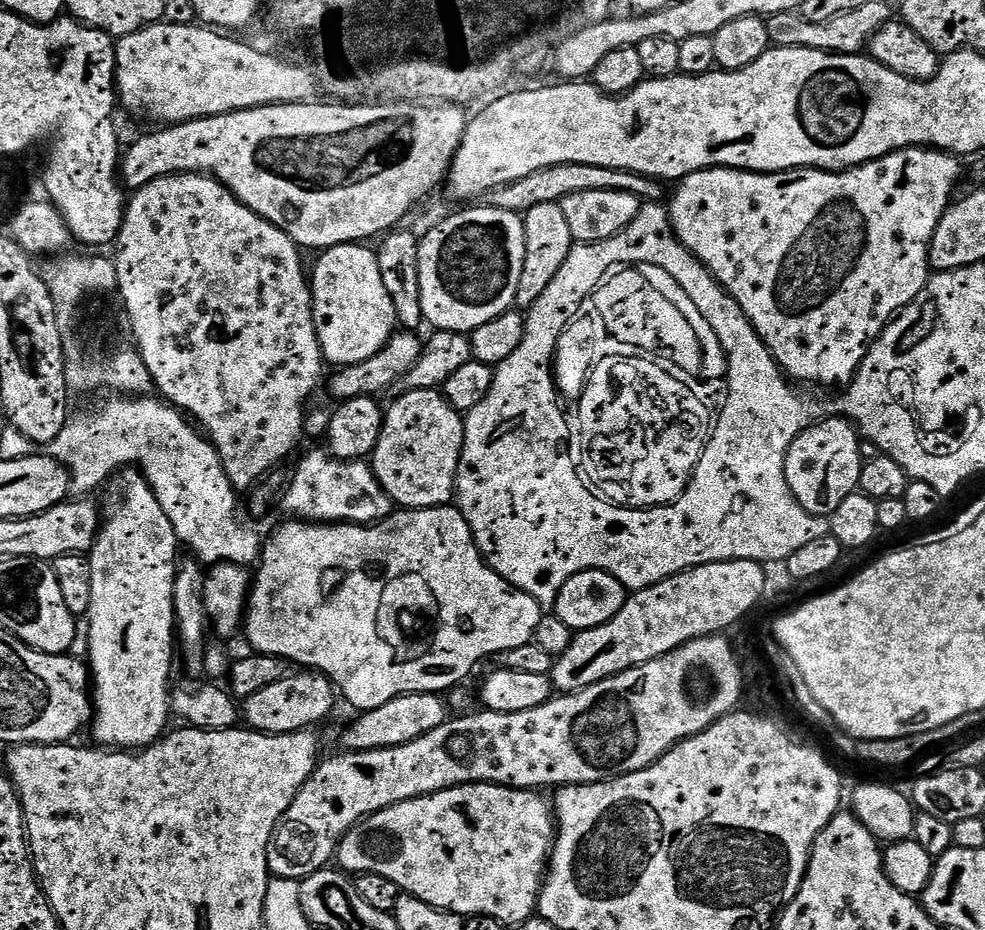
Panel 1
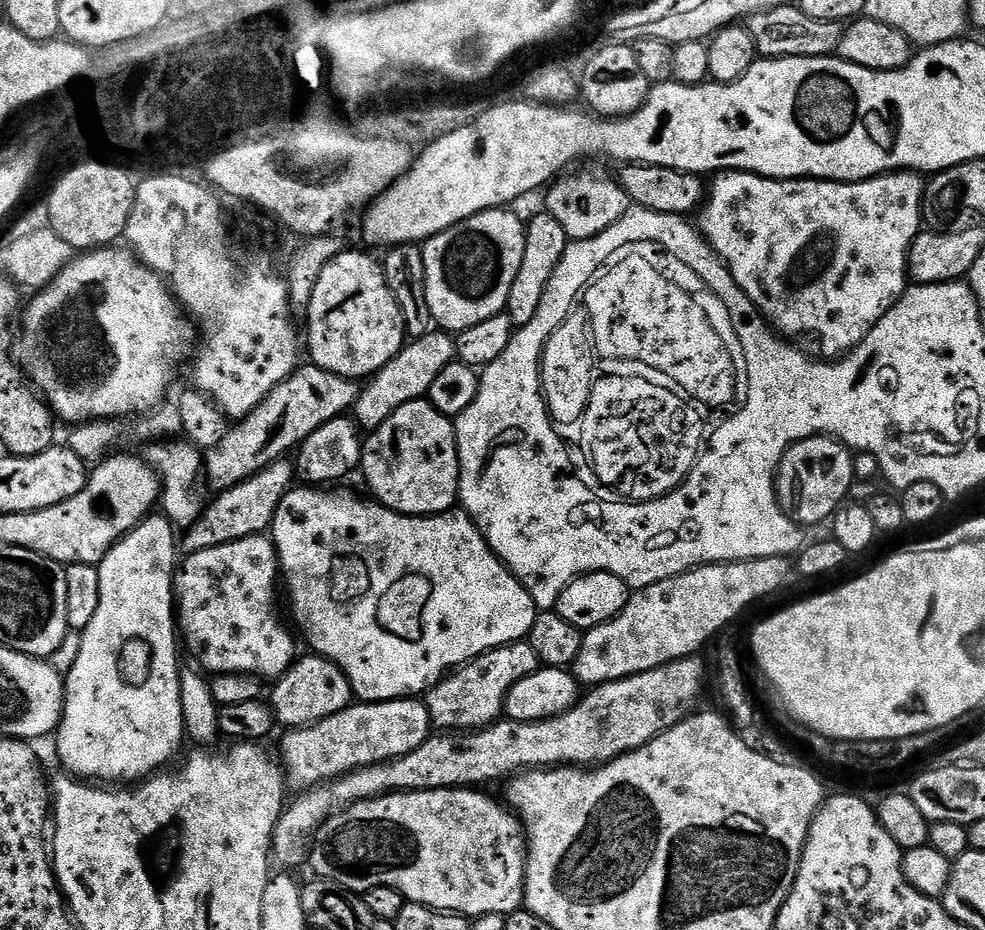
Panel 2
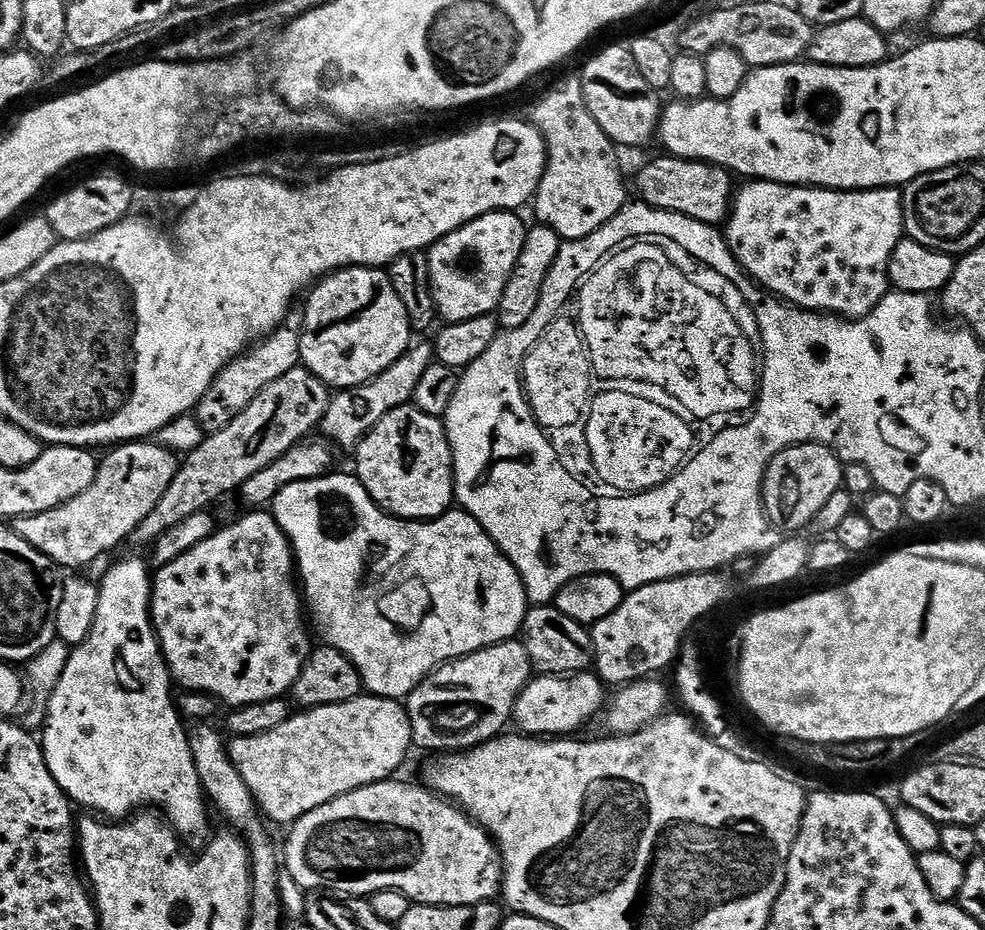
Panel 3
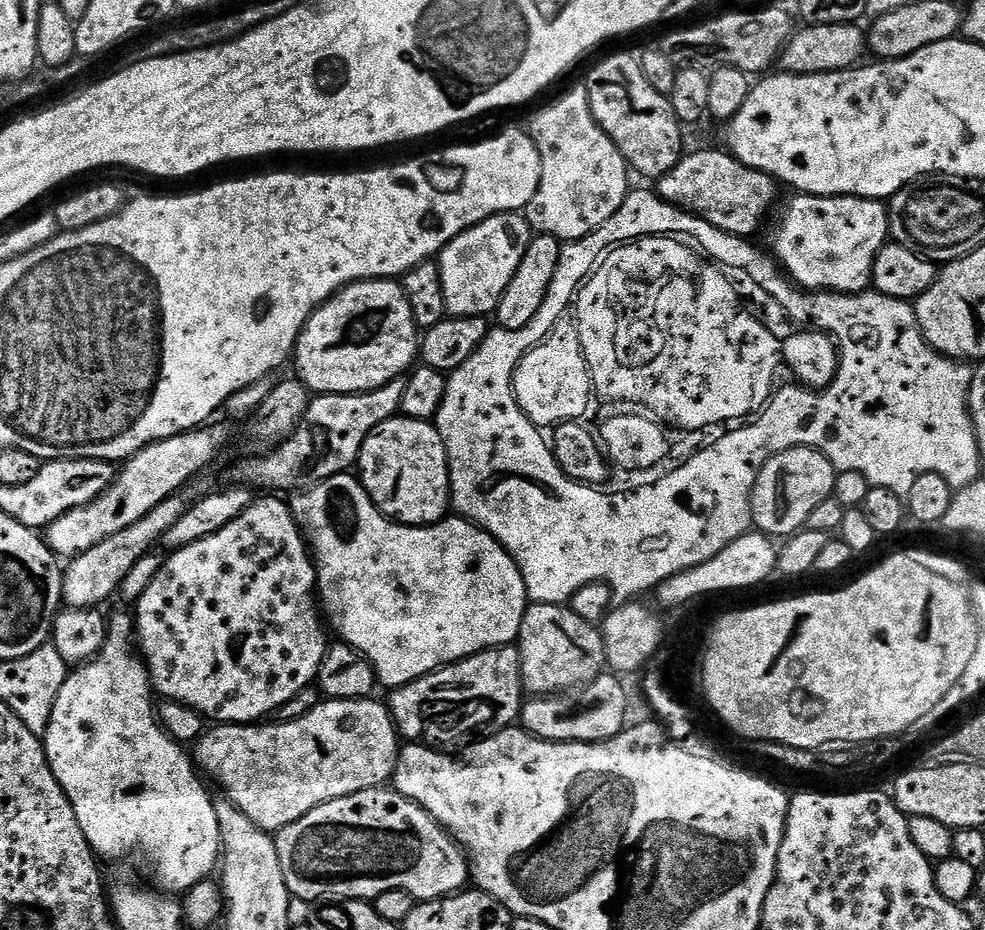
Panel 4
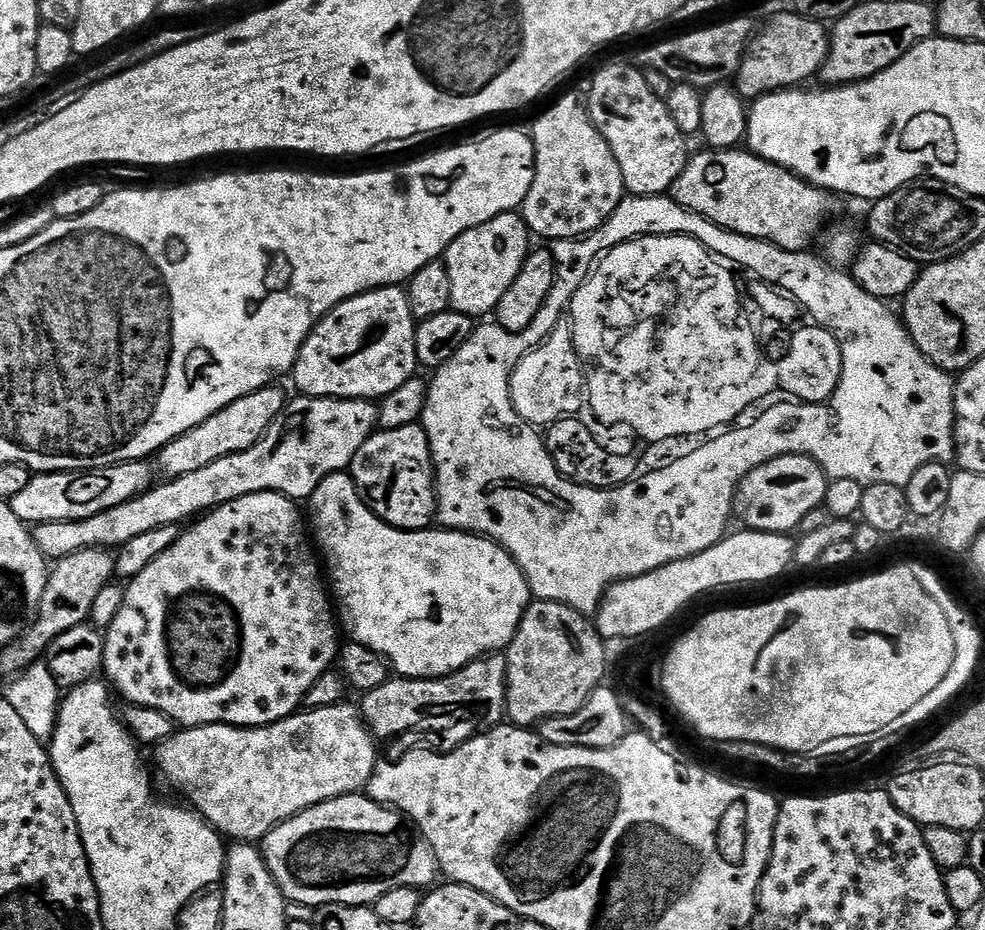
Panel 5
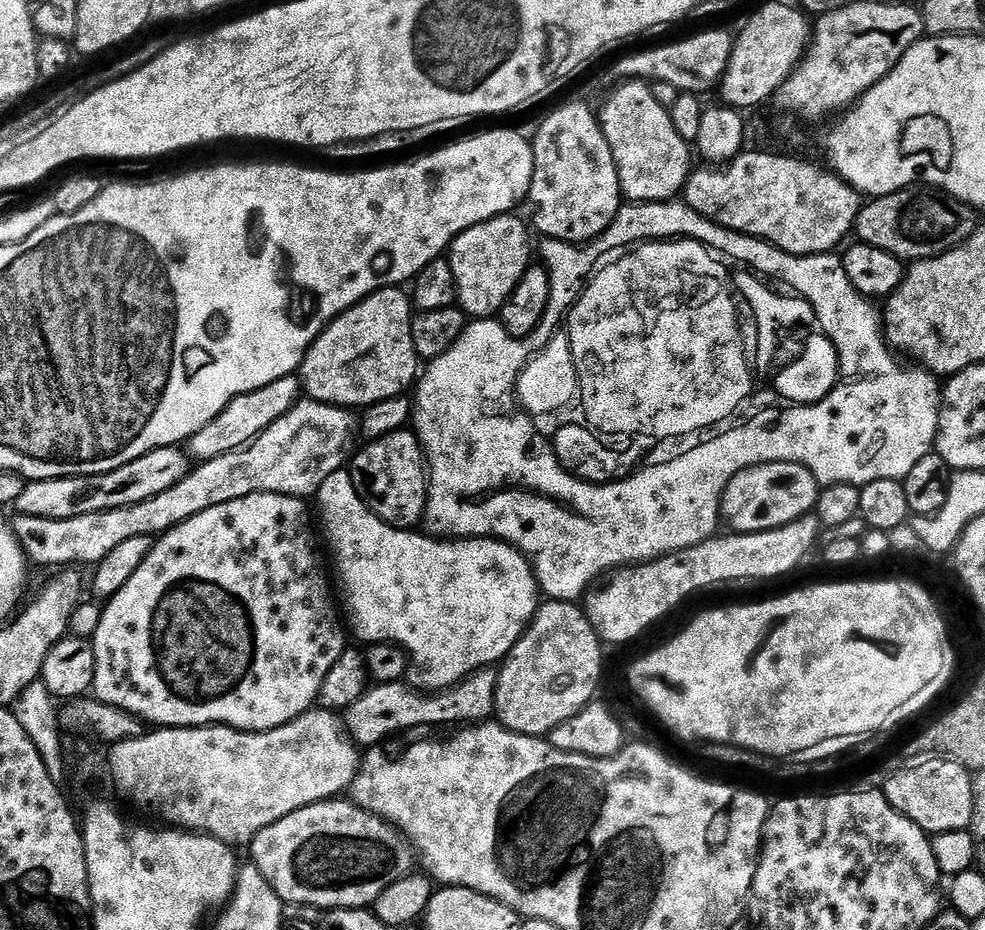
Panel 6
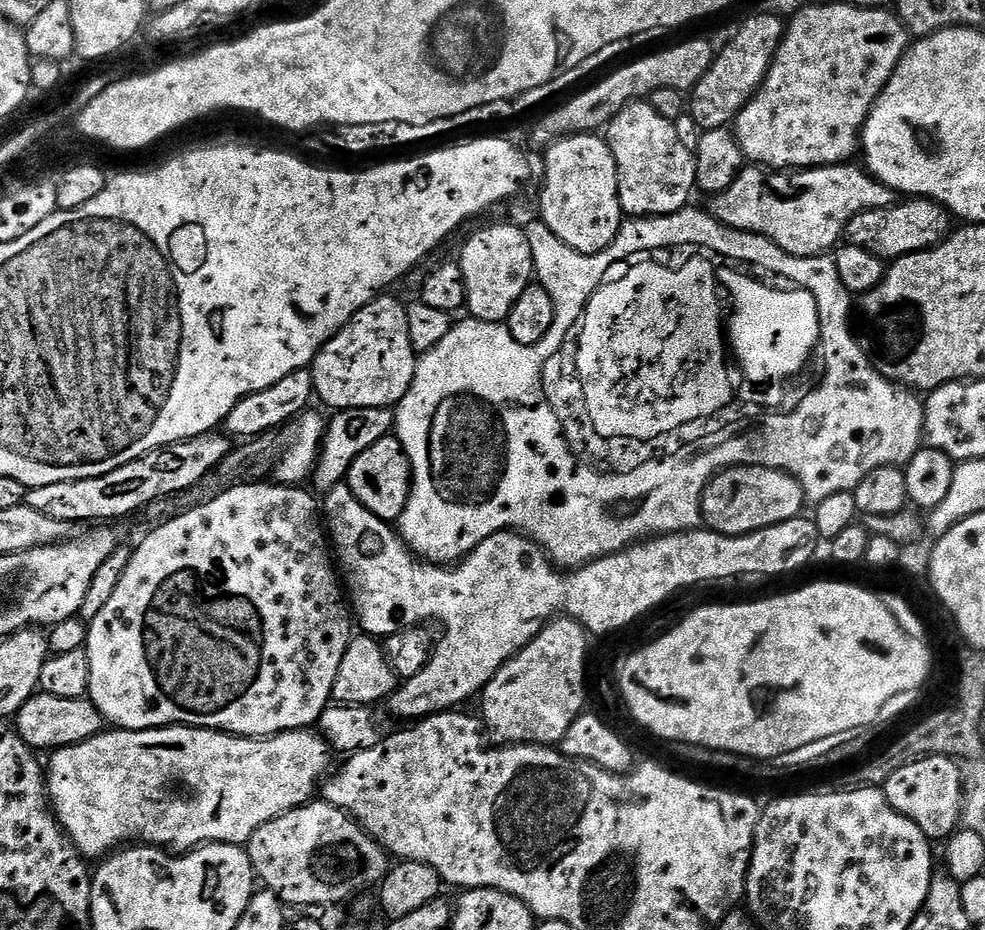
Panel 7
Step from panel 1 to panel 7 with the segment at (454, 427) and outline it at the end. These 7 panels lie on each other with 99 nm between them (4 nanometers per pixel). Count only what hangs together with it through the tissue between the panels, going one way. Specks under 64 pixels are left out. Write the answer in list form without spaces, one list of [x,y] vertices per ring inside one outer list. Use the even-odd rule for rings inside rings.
[[[392,434],[378,438],[378,442],[370,446],[370,450],[362,450],[362,454],[354,458],[346,483],[354,498],[358,498],[358,502],[362,502],[362,506],[366,506],[370,514],[385,522],[399,521],[412,493],[412,467],[402,442]]]

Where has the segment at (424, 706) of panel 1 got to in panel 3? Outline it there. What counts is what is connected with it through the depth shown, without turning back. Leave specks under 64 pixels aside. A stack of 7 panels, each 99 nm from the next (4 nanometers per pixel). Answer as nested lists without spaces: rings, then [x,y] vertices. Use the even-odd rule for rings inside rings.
[[[361,694],[350,702],[297,711],[286,722],[282,722],[282,726],[274,726],[274,730],[266,734],[232,736],[228,753],[238,774],[242,774],[242,782],[246,782],[250,788],[250,794],[256,799],[256,807],[261,813],[271,823],[273,820],[276,824],[291,826],[310,814],[310,810],[342,794],[350,794],[362,786],[395,777],[399,773],[396,771],[403,766],[408,751],[413,751],[413,748],[407,707],[400,700]]]

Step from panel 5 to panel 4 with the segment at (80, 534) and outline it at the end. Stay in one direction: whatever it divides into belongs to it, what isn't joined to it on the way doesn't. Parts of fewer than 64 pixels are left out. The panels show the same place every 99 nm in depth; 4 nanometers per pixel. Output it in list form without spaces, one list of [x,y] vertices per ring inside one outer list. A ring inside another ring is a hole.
[[[398,379],[372,392],[351,392],[341,396],[320,394],[309,399],[300,425],[267,454],[252,454],[256,456],[238,461],[232,468],[232,476],[236,479],[233,481],[253,490],[268,488],[264,490],[291,493],[307,484],[319,484],[331,476],[347,473],[359,458],[365,438],[382,422],[400,412],[404,386],[405,381]]]

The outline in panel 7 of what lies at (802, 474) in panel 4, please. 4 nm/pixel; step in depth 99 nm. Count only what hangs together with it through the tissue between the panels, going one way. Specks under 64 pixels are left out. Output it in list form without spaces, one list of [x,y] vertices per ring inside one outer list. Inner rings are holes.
[[[741,466],[717,472],[702,494],[702,520],[722,536],[749,536],[763,528],[795,520],[806,508],[802,486],[788,472],[776,468]]]

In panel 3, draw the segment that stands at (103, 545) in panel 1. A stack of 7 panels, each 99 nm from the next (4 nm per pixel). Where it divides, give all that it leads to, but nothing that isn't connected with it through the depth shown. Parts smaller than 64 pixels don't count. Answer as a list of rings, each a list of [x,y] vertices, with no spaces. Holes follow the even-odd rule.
[[[147,559],[144,560],[120,560],[117,564],[115,561],[109,567],[106,575],[99,581],[100,597],[98,598],[98,610],[94,618],[92,632],[86,638],[86,642],[77,644],[71,649],[71,656],[66,662],[65,669],[62,670],[62,676],[58,679],[56,689],[53,690],[53,694],[47,702],[47,716],[42,728],[44,757],[54,782],[58,782],[58,786],[68,795],[73,805],[80,807],[81,804],[82,807],[88,808],[84,810],[87,810],[89,813],[95,814],[100,818],[107,818],[112,822],[123,821],[125,818],[131,817],[141,810],[161,808],[161,810],[156,810],[163,813],[178,837],[183,838],[185,841],[187,839],[201,839],[200,841],[203,841],[205,839],[204,831],[208,828],[208,812],[210,813],[210,808],[206,803],[204,787],[198,778],[198,770],[194,766],[194,754],[190,754],[188,728],[178,711],[178,704],[174,696],[172,700],[172,688],[174,689],[172,673],[168,671],[168,664],[164,661],[164,651],[160,648],[160,639],[156,637],[156,628],[152,625],[153,577],[150,575],[150,572],[148,576],[150,564]]]

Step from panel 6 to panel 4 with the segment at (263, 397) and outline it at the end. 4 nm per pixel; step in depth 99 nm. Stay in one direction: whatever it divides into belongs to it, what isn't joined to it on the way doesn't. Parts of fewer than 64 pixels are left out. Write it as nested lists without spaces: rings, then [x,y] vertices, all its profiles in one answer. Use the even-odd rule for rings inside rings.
[[[215,424],[193,428],[191,432],[180,432],[177,436],[147,444],[141,452],[123,461],[121,468],[124,469],[121,472],[119,469],[113,475],[112,485],[101,496],[86,506],[71,508],[62,514],[62,518],[43,529],[42,539],[48,549],[60,558],[77,556],[80,552],[90,550],[90,546],[98,546],[98,542],[110,538],[110,534],[118,534],[118,530],[134,526],[134,522],[150,514],[154,506],[177,495],[187,480],[202,471],[223,450],[228,432],[222,425]]]

